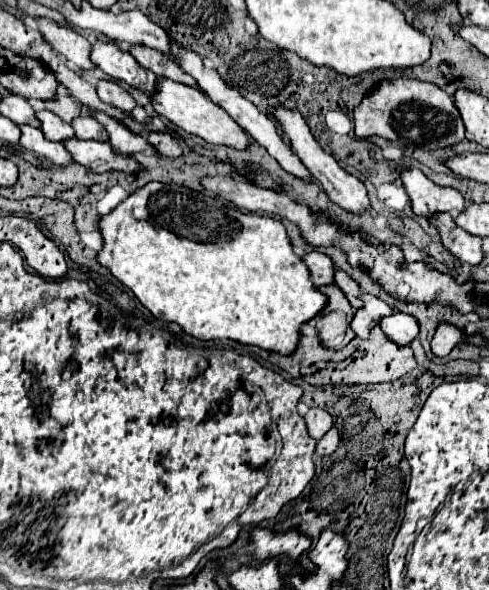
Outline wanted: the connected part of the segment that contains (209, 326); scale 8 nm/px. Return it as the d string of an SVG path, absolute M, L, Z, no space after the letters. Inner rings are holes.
M148 183L148 185L140 187L140 189L136 189L110 215L102 217L100 219L100 231L102 231L102 237L104 237L104 247L98 253L100 265L108 267L118 281L122 281L126 287L130 287L134 291L134 295L142 301L142 305L148 307L150 313L156 319L178 323L188 335L192 335L196 339L202 339L202 341L232 339L232 341L238 341L242 345L256 345L260 349L274 351L274 353L280 353L280 355L292 355L296 351L298 343L300 343L300 335L302 335L300 327L306 321L310 321L312 317L316 317L326 307L326 295L322 295L322 291L318 291L318 287L314 287L306 263L292 251L290 237L288 237L288 233L286 233L286 229L284 229L284 225L282 225L282 221L278 217L244 213L244 211L240 211L236 207L230 207L230 205L222 203L220 199L202 195L202 193L192 191L188 187L164 185L164 183Z

